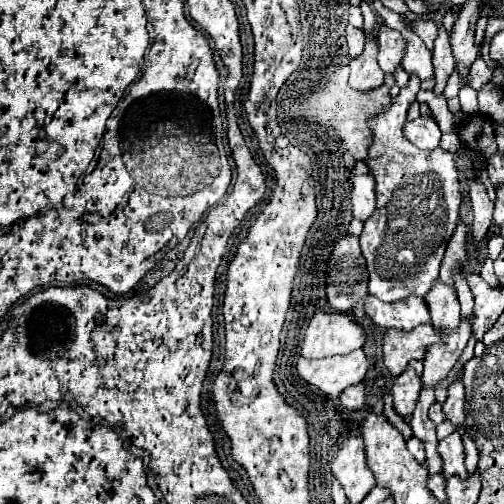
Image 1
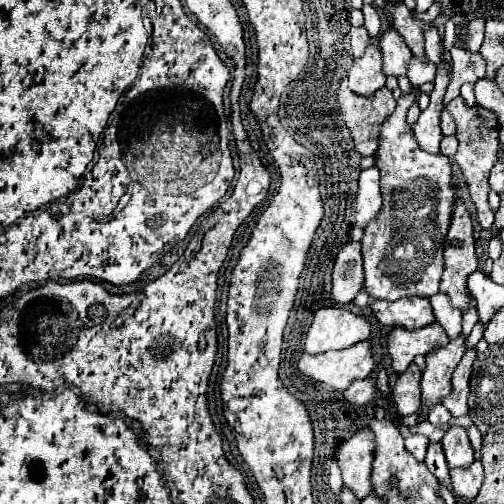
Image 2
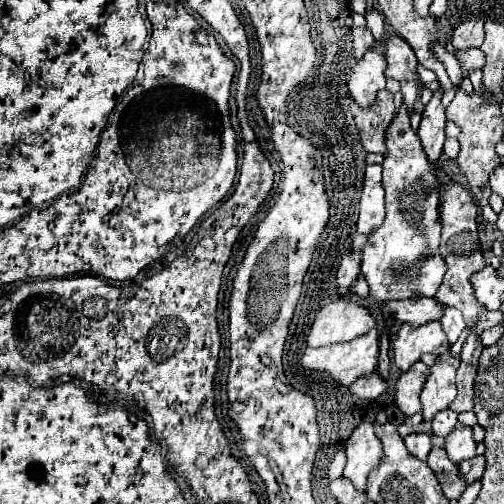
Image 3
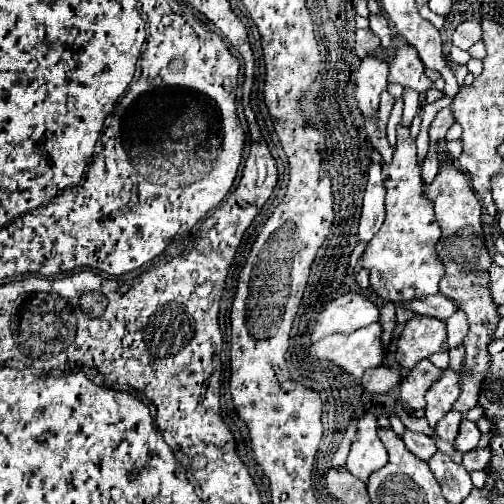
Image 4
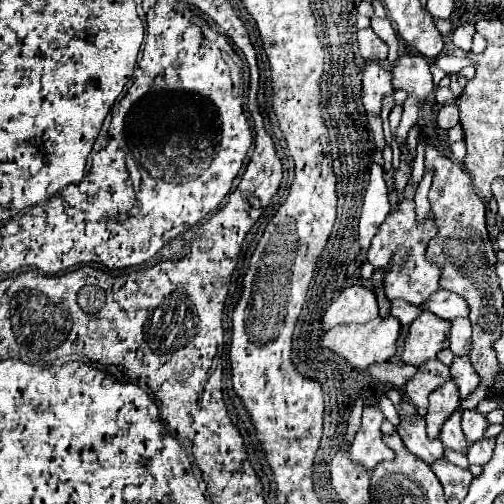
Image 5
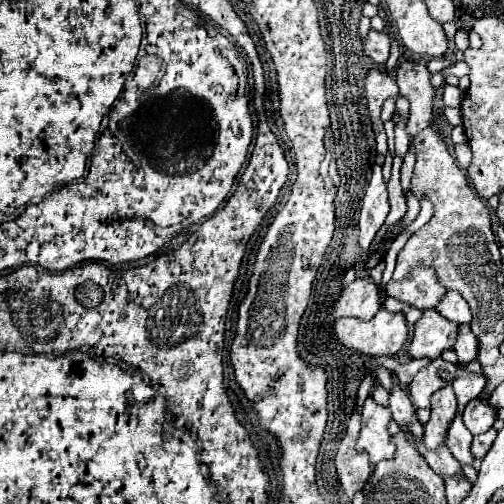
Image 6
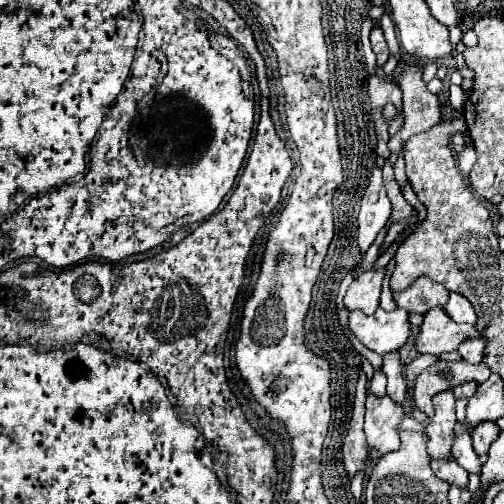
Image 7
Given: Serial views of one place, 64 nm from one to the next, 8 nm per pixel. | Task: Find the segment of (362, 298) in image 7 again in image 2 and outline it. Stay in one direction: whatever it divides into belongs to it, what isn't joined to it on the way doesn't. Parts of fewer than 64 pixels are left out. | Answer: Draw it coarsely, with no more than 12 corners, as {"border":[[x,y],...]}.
{"border":[[346,304],[316,312],[304,350],[348,348],[370,322]]}

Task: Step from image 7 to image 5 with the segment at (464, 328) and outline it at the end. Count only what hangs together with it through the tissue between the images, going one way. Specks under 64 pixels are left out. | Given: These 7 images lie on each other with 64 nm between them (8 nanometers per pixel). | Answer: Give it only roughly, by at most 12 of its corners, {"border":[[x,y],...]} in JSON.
{"border":[[424,310],[404,342],[402,360],[422,364],[448,346],[452,322]]}

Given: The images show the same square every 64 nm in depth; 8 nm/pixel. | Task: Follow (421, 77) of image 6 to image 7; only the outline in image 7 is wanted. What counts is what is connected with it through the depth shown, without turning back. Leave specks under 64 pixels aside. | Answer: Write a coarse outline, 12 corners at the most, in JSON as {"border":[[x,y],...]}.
{"border":[[404,66],[404,124],[388,148],[400,154],[404,142],[442,122],[442,106],[422,82],[422,70]]}

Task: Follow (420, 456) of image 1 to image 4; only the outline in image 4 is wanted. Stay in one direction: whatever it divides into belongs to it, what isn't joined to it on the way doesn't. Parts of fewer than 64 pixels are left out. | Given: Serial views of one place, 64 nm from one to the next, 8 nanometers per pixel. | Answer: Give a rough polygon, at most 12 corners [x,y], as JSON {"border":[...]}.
{"border":[[406,430],[402,440],[420,460],[436,454],[436,440]]}

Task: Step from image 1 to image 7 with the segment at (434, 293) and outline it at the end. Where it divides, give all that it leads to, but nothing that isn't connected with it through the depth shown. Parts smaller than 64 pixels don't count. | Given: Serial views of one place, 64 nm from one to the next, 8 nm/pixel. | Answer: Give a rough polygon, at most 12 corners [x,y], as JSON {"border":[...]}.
{"border":[[466,340],[458,348],[470,364],[484,360],[484,340]]}

